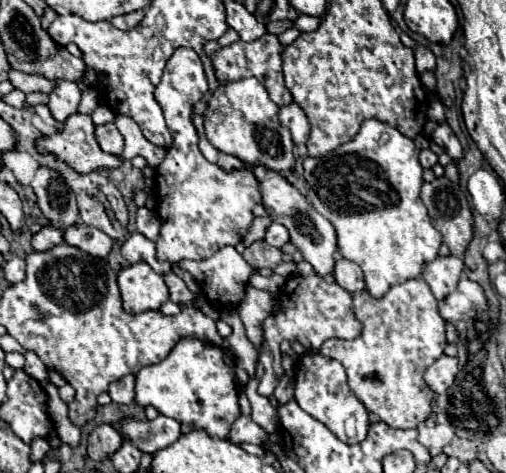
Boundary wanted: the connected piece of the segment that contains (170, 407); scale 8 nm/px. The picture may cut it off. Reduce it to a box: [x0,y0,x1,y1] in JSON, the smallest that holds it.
[134,338,240,440]

